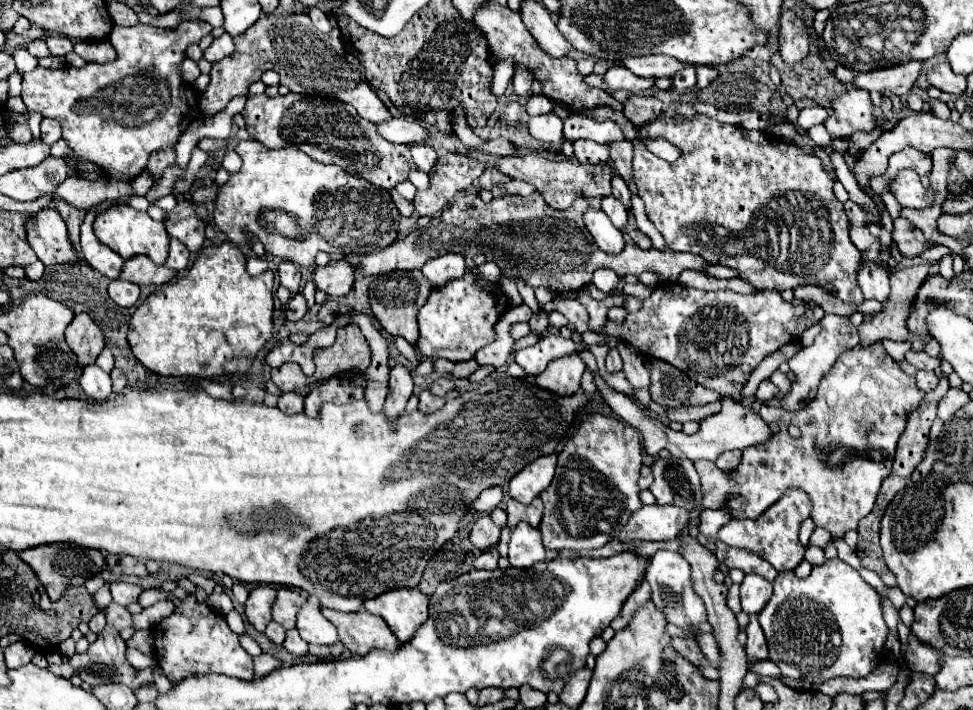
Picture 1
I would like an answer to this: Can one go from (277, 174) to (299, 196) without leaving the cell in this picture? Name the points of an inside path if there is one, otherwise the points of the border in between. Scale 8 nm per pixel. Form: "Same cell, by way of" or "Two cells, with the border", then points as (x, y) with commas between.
Same cell, by way of (294, 196)

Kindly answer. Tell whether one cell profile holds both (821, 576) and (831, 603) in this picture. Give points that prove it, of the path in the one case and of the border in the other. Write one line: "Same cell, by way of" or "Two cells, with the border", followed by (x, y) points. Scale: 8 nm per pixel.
Same cell, by way of (815, 596)

